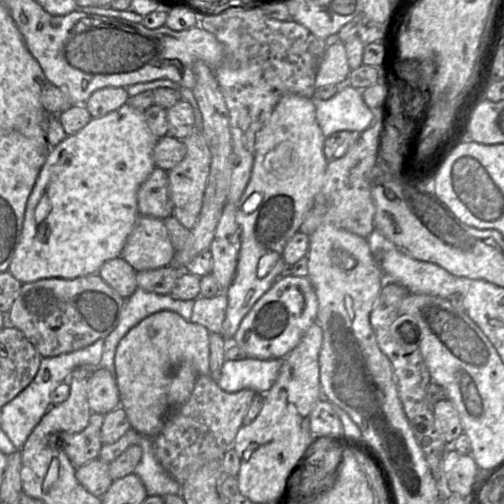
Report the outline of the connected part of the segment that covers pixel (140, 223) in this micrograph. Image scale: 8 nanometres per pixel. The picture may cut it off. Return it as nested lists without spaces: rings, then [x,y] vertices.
[[[139,215],[121,257],[139,272],[172,265],[175,251],[164,221]]]

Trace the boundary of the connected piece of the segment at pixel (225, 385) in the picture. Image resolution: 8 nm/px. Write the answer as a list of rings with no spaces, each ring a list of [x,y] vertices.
[[[281,358],[225,360],[217,384],[226,392],[247,388],[256,394],[265,394],[275,383],[282,363]]]

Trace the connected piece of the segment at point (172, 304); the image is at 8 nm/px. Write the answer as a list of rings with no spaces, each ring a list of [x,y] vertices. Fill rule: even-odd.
[[[138,287],[126,299],[117,326],[104,339],[99,367],[107,369],[115,376],[114,358],[117,346],[132,327],[149,315],[162,310],[174,311],[185,320],[190,320],[193,305],[194,300],[180,300],[171,294],[157,294]]]

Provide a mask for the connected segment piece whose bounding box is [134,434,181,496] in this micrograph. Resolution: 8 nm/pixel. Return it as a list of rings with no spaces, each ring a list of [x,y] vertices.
[[[138,434],[136,443],[142,448],[142,458],[134,473],[143,482],[148,496],[181,494],[181,485],[158,462],[153,449],[153,439]]]

